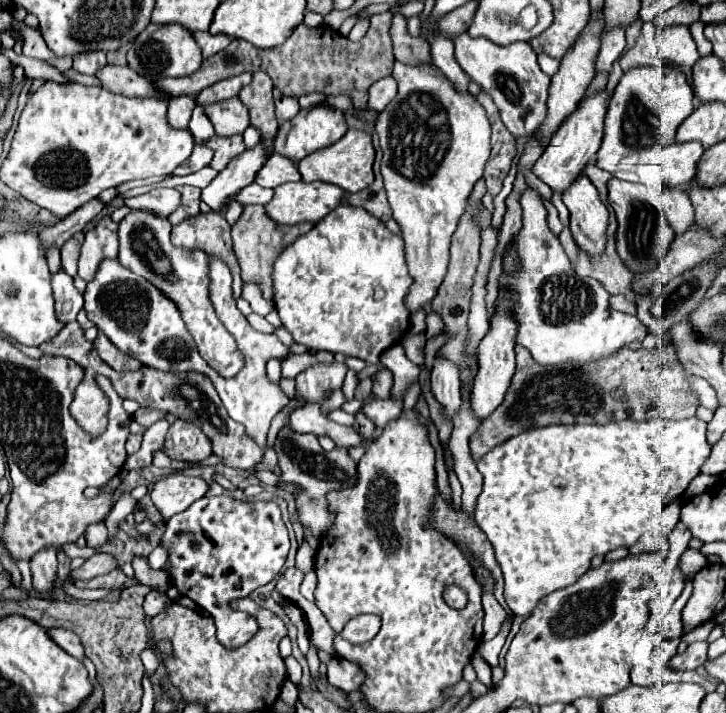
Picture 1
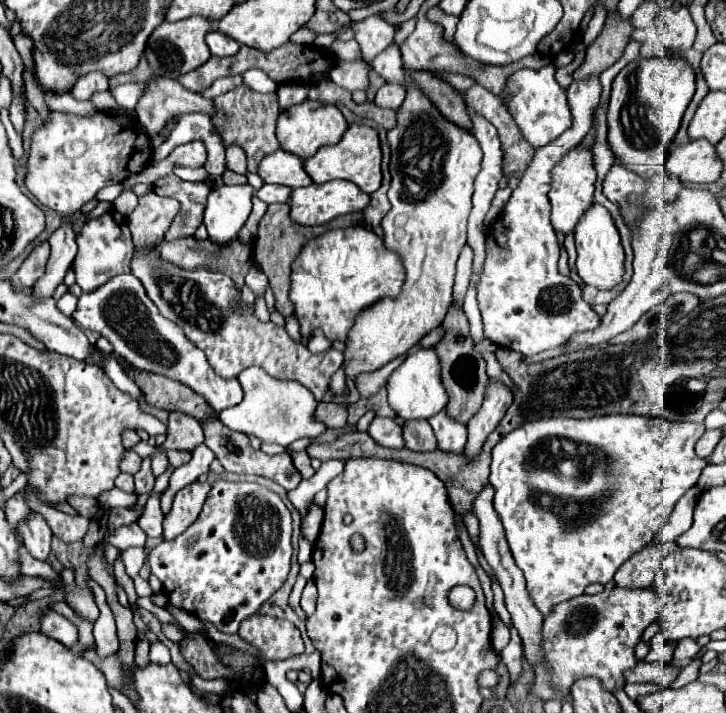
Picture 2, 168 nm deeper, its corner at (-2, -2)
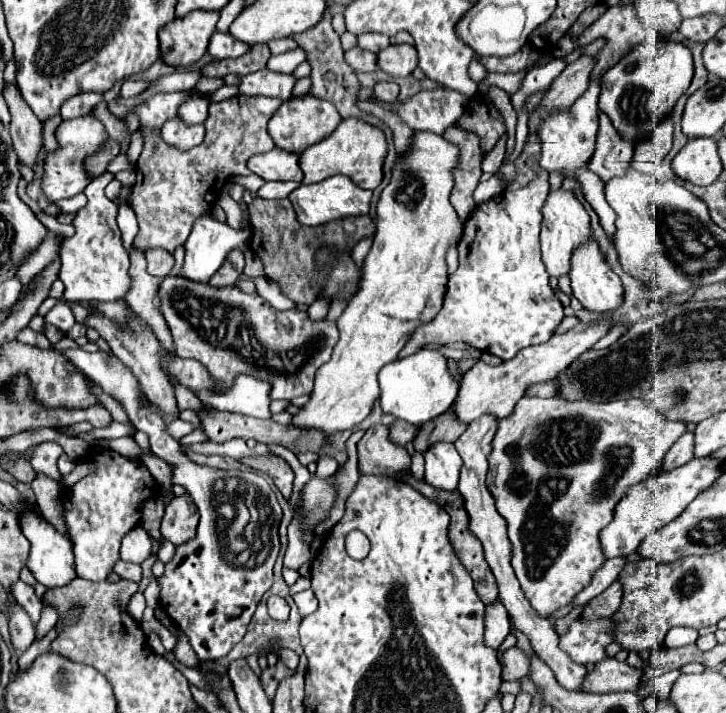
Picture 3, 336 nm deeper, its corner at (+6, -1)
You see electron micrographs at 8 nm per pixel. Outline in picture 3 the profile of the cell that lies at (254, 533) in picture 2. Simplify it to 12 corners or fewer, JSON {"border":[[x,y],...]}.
{"border":[[69,349],[145,431],[199,509],[161,607],[225,657],[273,585],[281,507],[265,477],[193,463],[133,371]]}

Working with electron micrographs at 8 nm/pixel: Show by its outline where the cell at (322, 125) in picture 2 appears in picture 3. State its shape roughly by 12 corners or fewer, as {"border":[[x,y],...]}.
{"border":[[285,101],[269,121],[277,147],[303,153],[341,123],[329,101]]}

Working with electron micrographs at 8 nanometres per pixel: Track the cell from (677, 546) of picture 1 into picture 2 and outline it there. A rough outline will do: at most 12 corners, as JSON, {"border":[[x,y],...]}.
{"border":[[687,491],[669,520],[655,534],[659,542],[675,542],[693,524],[700,492]]}

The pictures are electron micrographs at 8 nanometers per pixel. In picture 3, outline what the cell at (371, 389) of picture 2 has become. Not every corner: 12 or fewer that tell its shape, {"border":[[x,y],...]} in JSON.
{"border":[[549,173],[477,205],[443,307],[399,357],[503,361],[563,319],[541,261]]}

